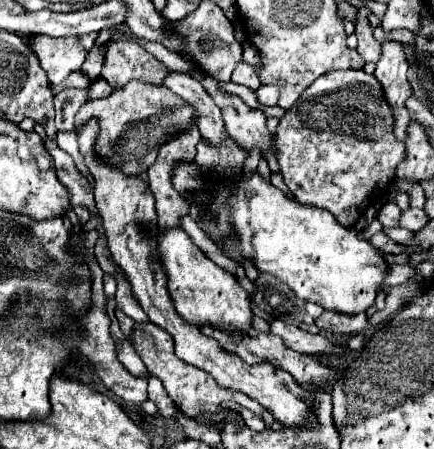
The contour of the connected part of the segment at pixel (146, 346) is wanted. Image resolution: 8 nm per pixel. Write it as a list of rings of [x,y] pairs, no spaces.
[[[135,323],[131,337],[133,337],[133,347],[135,347],[137,355],[143,359],[147,371],[161,379],[167,395],[173,399],[175,407],[183,415],[187,415],[191,419],[207,417],[207,415],[215,413],[223,401],[235,401],[241,407],[255,411],[257,415],[263,413],[263,407],[255,399],[249,399],[247,395],[241,395],[239,391],[229,391],[229,389],[217,385],[217,381],[209,373],[205,373],[205,371],[201,371],[189,363],[183,363],[173,351],[173,339],[169,339],[169,335],[161,327],[157,327],[153,323]]]

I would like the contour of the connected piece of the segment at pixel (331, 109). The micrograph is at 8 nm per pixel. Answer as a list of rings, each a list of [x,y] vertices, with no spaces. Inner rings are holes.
[[[331,71],[331,73],[321,75],[313,85],[309,85],[309,89],[305,89],[305,95],[301,95],[301,99],[297,99],[297,103],[289,111],[285,111],[285,115],[279,121],[277,133],[275,133],[275,153],[279,155],[277,161],[279,161],[279,167],[281,167],[281,177],[283,177],[285,185],[289,187],[289,191],[293,193],[293,197],[299,203],[315,205],[315,207],[321,207],[321,209],[331,211],[335,215],[335,219],[343,227],[353,227],[359,221],[359,217],[363,215],[363,209],[367,205],[371,205],[373,201],[381,199],[381,195],[387,193],[391,181],[395,179],[397,165],[405,159],[405,143],[401,143],[401,141],[397,141],[393,137],[393,115],[391,115],[391,107],[383,99],[383,91],[377,89],[377,85],[373,87],[373,83],[367,81],[367,75],[365,77],[363,75],[365,75],[363,71]]]

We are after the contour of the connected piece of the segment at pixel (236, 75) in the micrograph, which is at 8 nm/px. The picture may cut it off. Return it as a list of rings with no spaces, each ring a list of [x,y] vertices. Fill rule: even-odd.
[[[241,61],[241,63],[239,63],[239,67],[237,67],[237,71],[233,71],[231,81],[233,81],[233,83],[237,83],[237,85],[245,85],[245,87],[249,87],[251,91],[257,91],[257,89],[261,87],[255,67],[251,67],[251,65],[249,65],[249,63],[245,63],[245,61]]]

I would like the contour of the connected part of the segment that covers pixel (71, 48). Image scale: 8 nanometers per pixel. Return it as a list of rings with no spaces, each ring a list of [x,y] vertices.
[[[31,35],[29,49],[37,55],[53,85],[59,85],[69,73],[77,71],[87,57],[87,49],[79,43],[79,37],[57,39],[49,35]]]

